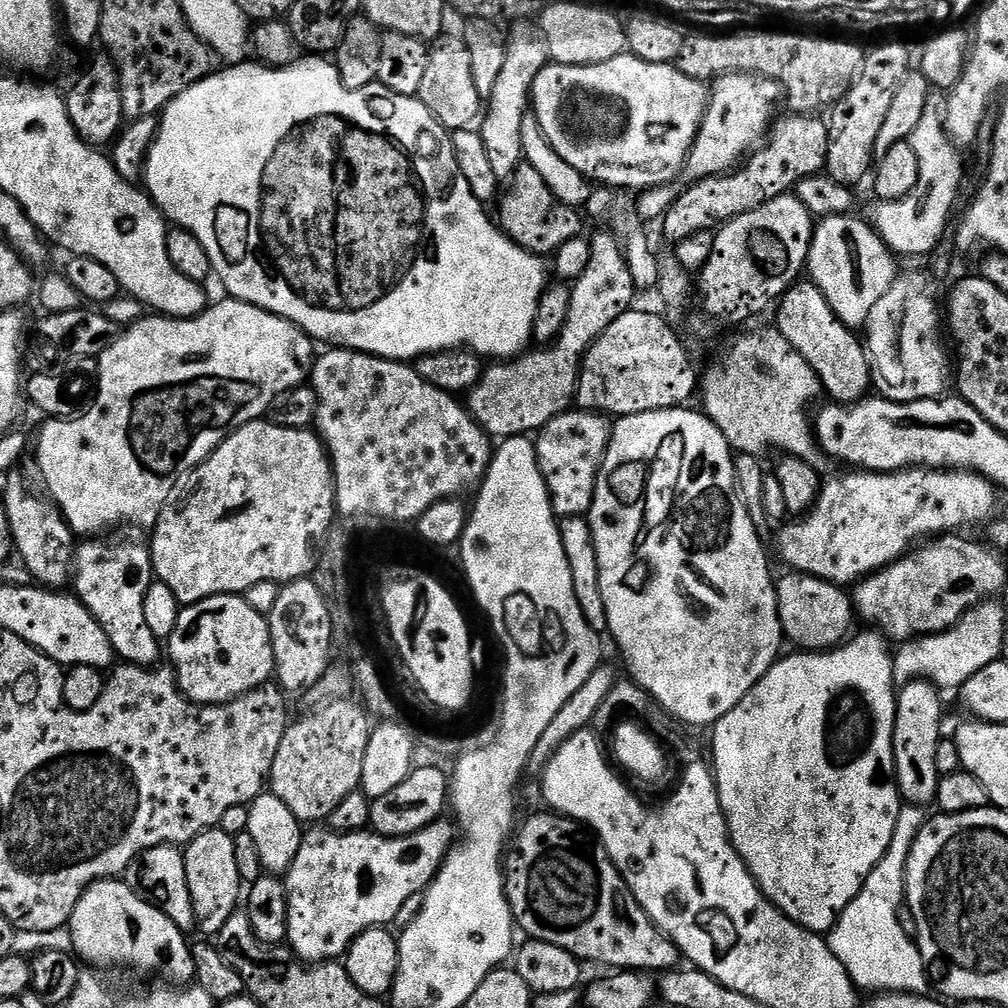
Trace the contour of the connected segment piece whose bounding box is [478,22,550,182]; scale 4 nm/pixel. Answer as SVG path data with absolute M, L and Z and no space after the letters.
M520 22L509 36L506 36L504 53L506 62L502 66L502 74L498 74L498 83L494 85L491 95L486 98L486 111L478 124L482 142L486 142L486 150L490 154L490 166L494 169L497 181L508 182L516 175L516 169L524 160L522 150L522 126L524 117L529 113L529 92L544 65L549 63L547 45L544 37L531 23Z

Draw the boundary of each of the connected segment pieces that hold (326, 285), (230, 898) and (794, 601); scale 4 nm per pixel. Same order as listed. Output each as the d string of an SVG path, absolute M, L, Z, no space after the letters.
M316 54L309 55L304 59L308 60L297 58L284 68L273 68L259 62L245 62L235 66L228 66L223 69L225 72L220 72L220 70L213 71L211 76L207 76L206 79L190 85L185 92L178 94L178 98L174 98L166 105L162 115L159 117L156 137L152 143L148 161L144 163L144 174L142 177L143 183L145 185L148 183L146 191L152 197L152 203L159 208L161 216L164 217L169 225L185 228L186 231L192 232L194 238L198 238L198 242L202 242L202 246L206 246L206 254L210 254L213 273L217 277L220 275L220 280L224 283L225 290L228 291L225 293L231 299L253 304L255 308L261 308L274 316L280 316L281 319L288 320L289 323L295 324L301 332L311 336L313 341L329 340L329 345L332 346L339 346L354 352L364 352L367 356L378 356L382 360L395 360L397 362L416 362L412 360L418 359L419 356L432 358L437 354L447 354L453 350L460 349L471 350L480 358L493 356L491 359L496 362L508 362L513 358L519 357L529 347L530 341L533 339L532 327L536 321L540 299L544 296L544 289L549 287L550 279L548 280L543 266L540 265L543 264L541 257L526 251L524 248L519 248L510 236L505 236L503 231L497 227L493 217L491 220L484 213L485 205L478 198L474 198L466 178L462 178L462 174L458 170L458 158L454 158L454 146L452 145L452 136L449 129L443 128L434 118L434 114L430 114L430 110L426 110L424 103L415 96L394 94L394 90L390 90L378 82L367 84L362 86L362 90L351 92L342 82L340 72L331 59L321 58Z
M219 826L209 828L200 836L195 836L183 849L186 866L186 882L190 886L190 898L194 902L194 918L196 928L204 931L205 937L215 937L217 932L226 926L230 914L234 914L242 904L242 888L240 892L240 860L236 857L237 841L230 834L223 832Z
M787 574L787 575L788 576L782 577L781 580L779 577L778 583L776 584L776 598L780 602L780 625L782 625L784 628L785 637L787 637L789 641L792 639L793 642L796 643L798 647L800 647L797 649L800 649L800 650L831 650L845 643L846 637L849 635L849 633L853 631L853 629L851 630L852 628L852 608L854 612L853 601L850 599L850 596L849 596L850 601L848 601L848 596L846 593L844 593L847 591L845 591L845 589L841 587L841 585L832 584L828 580L819 580L816 576L806 576L803 574Z

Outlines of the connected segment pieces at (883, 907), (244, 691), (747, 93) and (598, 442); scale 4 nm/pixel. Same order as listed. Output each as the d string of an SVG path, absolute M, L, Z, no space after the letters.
M920 806L901 807L894 826L894 838L886 854L864 880L858 894L842 910L836 925L827 933L830 950L842 962L857 989L869 988L872 994L924 994L929 991L928 972L915 939L900 925L900 908L905 907L904 879L908 876L908 855L926 819Z
M229 594L226 596L212 596L209 600L200 600L196 604L189 604L181 607L180 617L174 626L171 636L166 641L166 652L172 655L172 664L176 667L174 671L174 683L181 692L184 693L184 699L196 706L223 706L231 704L232 701L247 696L250 692L255 692L257 688L265 687L273 679L276 670L276 659L274 658L274 646L272 645L272 635L268 629L266 616L256 609L252 609L240 594Z
M743 73L721 76L711 81L708 110L704 113L704 121L696 132L684 164L683 175L689 176L689 181L710 180L733 171L765 139L774 115L772 100L763 86L757 77Z
M569 410L556 416L539 433L535 441L536 457L552 499L552 511L557 517L584 516L592 508L596 485L602 476L604 455L611 440L609 421L603 415L583 410Z

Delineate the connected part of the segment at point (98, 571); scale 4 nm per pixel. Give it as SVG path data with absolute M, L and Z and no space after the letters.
M84 542L76 549L76 563L74 565L75 595L81 604L85 604L92 617L99 622L102 630L112 643L117 657L132 666L152 666L156 655L162 652L161 641L150 634L150 626L146 626L146 590L154 583L152 571L152 553L140 544L96 544L100 542Z

